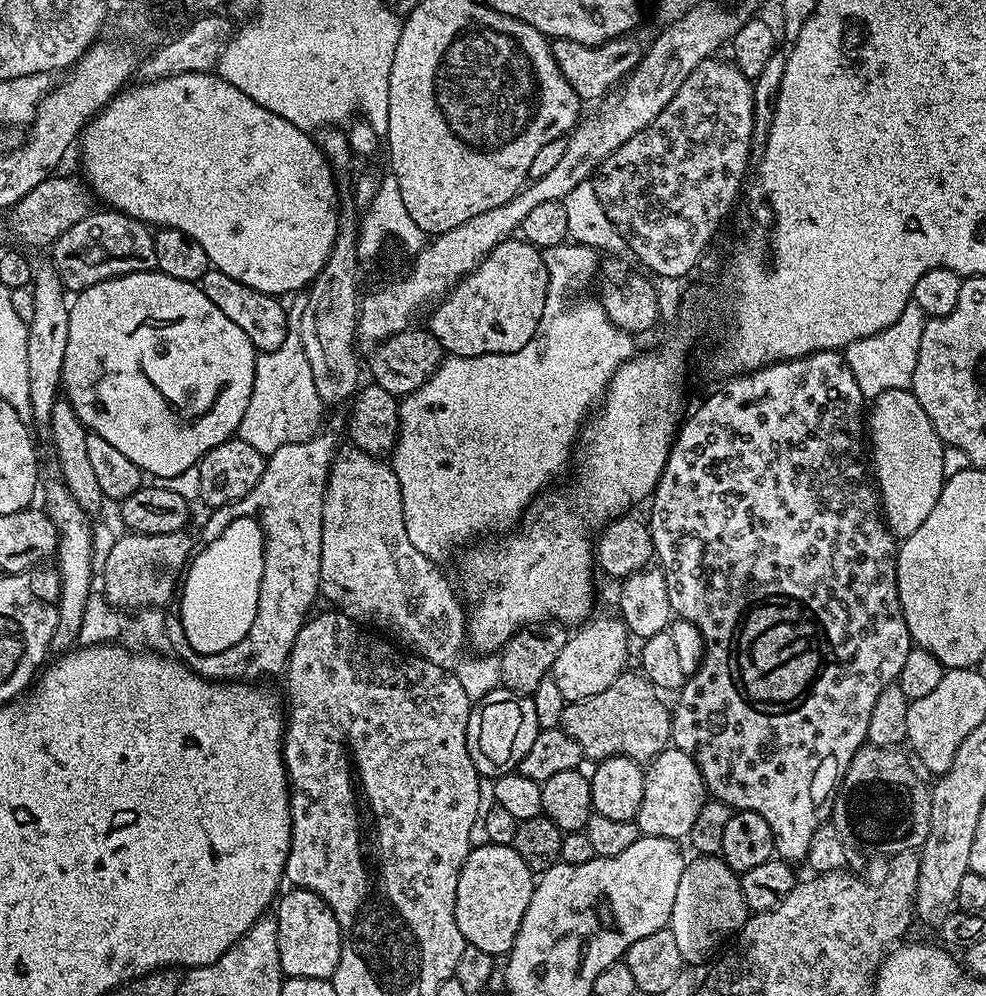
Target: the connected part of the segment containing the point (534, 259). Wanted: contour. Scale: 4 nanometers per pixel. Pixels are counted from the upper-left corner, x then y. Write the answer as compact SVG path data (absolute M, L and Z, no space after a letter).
M509 238L501 242L498 246L494 246L494 250L490 250L490 254L486 254L486 258L480 263L469 276L464 276L456 284L456 287L449 291L443 300L439 301L431 309L432 317L426 321L426 327L429 332L434 334L434 338L438 338L441 348L445 353L454 356L485 356L486 354L510 354L522 350L522 346L526 346L526 342L530 342L530 338L534 338L534 334L538 330L538 322L542 318L542 310L546 306L546 298L548 297L548 262L542 255L541 249L535 248L532 244L527 244L523 238Z

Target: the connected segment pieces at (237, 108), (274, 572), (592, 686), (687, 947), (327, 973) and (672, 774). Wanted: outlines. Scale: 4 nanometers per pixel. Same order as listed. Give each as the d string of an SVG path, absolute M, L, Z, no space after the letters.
M215 71L183 72L177 76L163 76L160 80L139 83L136 85L133 83L117 92L113 99L89 120L79 137L79 147L84 147L82 176L88 187L92 189L95 199L99 203L101 200L104 203L101 205L109 209L124 212L127 216L142 220L157 229L182 230L182 234L194 238L194 242L198 242L198 246L206 250L206 258L215 271L230 274L230 278L254 290L262 290L262 294L284 298L287 292L296 292L299 288L307 289L327 262L339 226L334 178L336 176L317 141L305 129L294 126L294 122L286 122L286 118L274 114L274 110L266 110L266 106L258 106L254 98L242 94L238 86L230 86L230 82L226 82Z
M256 504L251 515L264 531L265 568L258 592L257 617L249 633L236 645L234 654L191 657L192 671L206 680L256 682L259 676L283 673L294 638L309 619L316 596L321 595L322 516L300 512L300 504Z
M596 614L579 625L569 635L568 640L562 646L562 650L558 650L558 654L552 657L550 665L550 679L554 682L554 686L558 686L558 690L562 690L562 698L566 702L571 702L585 700L594 694L602 694L602 690L606 690L606 686L613 684L626 670L627 664L624 663L628 660L628 640L630 641L628 627L616 614L612 614L612 616Z
M700 854L694 859L697 860L689 859L685 863L670 921L678 950L688 966L702 963L711 948L718 947L720 943L723 945L729 938L735 937L750 915L742 898L737 872L716 854Z
M297 887L288 891L292 892L285 891L274 908L274 919L278 926L278 958L281 973L285 977L331 980L332 975L338 970L344 941L344 937L340 935L338 918L334 918L330 906L318 894Z
M671 746L663 748L647 765L644 773L642 806L638 806L636 825L641 836L661 836L680 842L689 835L698 810L706 803L704 779L690 754Z

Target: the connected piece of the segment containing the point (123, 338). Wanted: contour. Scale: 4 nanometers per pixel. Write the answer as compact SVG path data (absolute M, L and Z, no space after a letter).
M131 272L125 276L115 276L106 282L98 282L84 292L75 293L68 309L70 318L70 338L66 338L66 358L62 362L62 392L70 402L74 414L84 423L89 433L101 435L110 442L119 453L140 468L141 473L156 476L157 481L172 479L175 476L199 465L200 459L214 446L233 439L237 435L242 414L250 406L250 394L254 390L254 366L257 350L246 338L246 333L239 326L234 326L210 298L200 288L199 283L182 278L170 278L170 274L161 272Z

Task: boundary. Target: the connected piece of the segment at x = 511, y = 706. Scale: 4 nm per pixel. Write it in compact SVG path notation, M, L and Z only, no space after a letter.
M503 686L490 690L485 697L473 703L466 730L466 746L470 750L470 758L476 771L481 777L489 778L517 771L530 746L534 746L534 738L540 729L531 695L511 692L509 688Z

